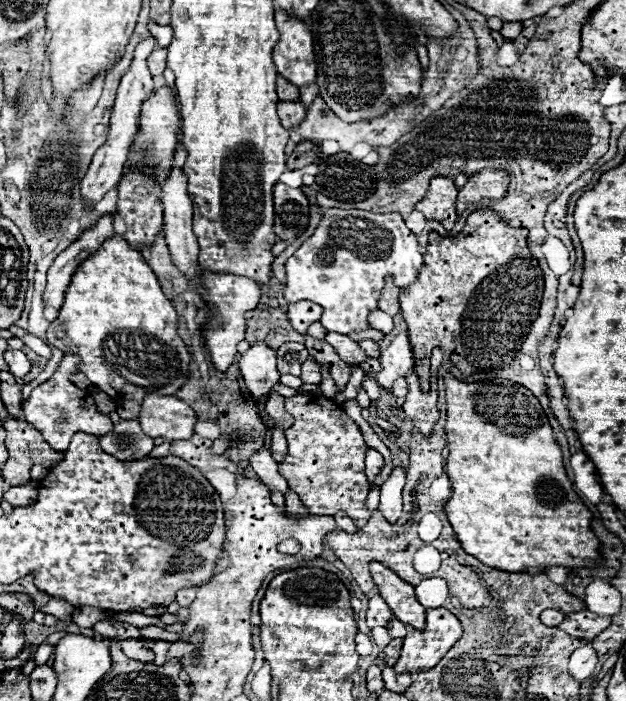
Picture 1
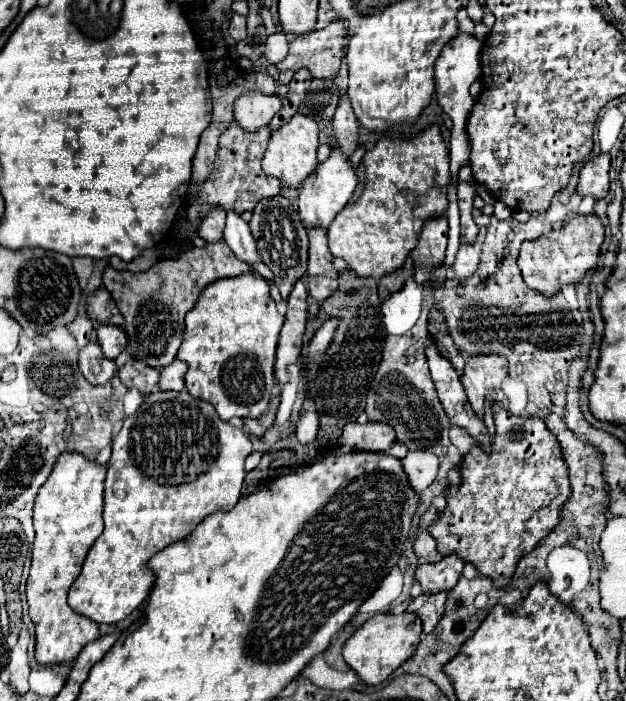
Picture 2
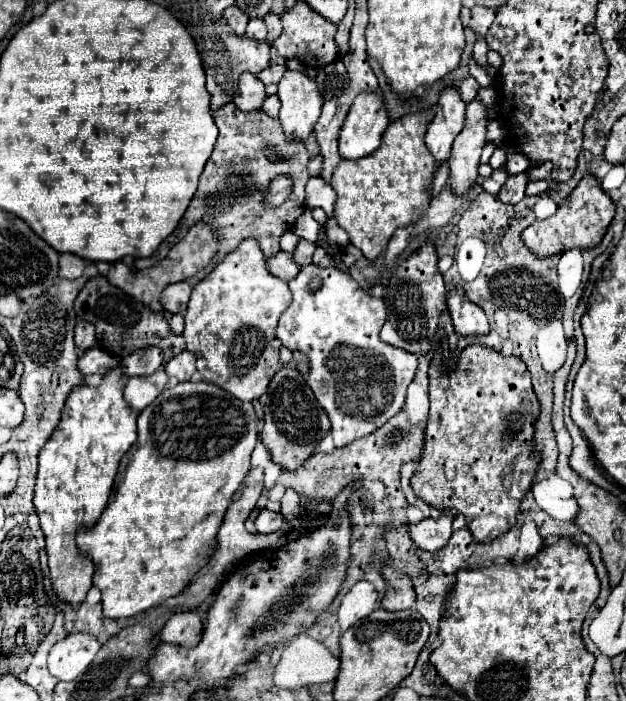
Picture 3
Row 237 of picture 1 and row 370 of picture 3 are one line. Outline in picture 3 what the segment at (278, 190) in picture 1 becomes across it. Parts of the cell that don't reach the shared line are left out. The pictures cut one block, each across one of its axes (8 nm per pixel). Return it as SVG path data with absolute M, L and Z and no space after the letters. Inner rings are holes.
M284 364L274 374L274 380L268 386L268 396L270 408L264 418L262 442L270 450L274 462L278 462L282 468L296 470L312 452L316 452L316 446L330 428L330 420L324 408L318 406L314 392L308 388L308 382L304 380L304 376L298 372L296 366Z

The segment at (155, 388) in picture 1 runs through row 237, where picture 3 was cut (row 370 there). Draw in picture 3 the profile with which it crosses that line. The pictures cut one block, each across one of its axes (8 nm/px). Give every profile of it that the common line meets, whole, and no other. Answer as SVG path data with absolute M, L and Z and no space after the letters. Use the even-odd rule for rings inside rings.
M116 368L108 372L100 386L76 386L72 394L68 396L62 420L50 440L44 444L38 456L38 476L36 476L36 490L34 490L34 508L40 518L42 532L46 536L46 554L48 554L48 568L50 568L50 580L52 590L58 600L68 604L72 610L78 610L82 600L86 598L90 586L92 586L92 562L88 558L82 558L78 554L76 546L76 530L80 528L92 528L94 520L100 518L100 514L106 508L106 502L110 498L114 476L118 472L118 464L122 456L130 450L130 446L136 442L136 412L128 408L128 404L122 398L124 384L120 382L122 368Z

